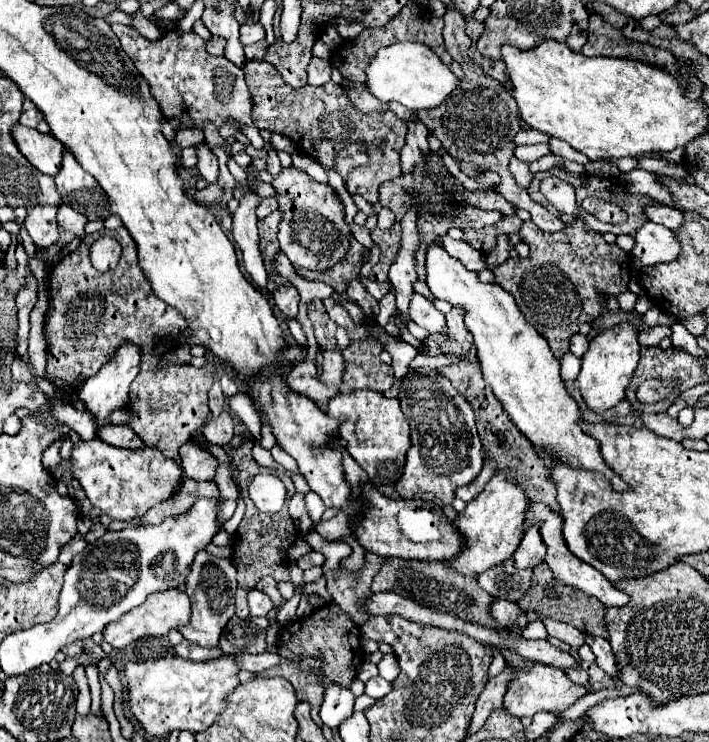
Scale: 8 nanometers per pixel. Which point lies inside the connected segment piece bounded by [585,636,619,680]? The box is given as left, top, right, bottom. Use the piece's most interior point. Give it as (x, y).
(604, 656)

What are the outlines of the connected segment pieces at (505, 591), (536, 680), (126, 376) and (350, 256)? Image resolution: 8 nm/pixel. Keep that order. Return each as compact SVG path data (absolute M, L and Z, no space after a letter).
M505 560L503 564L479 574L477 582L493 598L517 604L523 598L523 594L531 588L531 576L531 570L517 570L513 560Z
M535 664L529 672L519 672L517 678L509 684L503 708L513 714L513 716L535 716L537 712L545 710L545 712L555 712L561 714L567 708L571 708L577 700L581 700L583 696L587 696L587 688L573 684L569 680L569 676L565 674L565 670L561 668L553 668L547 664Z
M123 344L123 348L119 348L119 352L115 352L115 358L111 360L111 364L105 364L97 376L93 376L91 380L87 380L87 384L81 386L77 396L85 404L85 408L95 416L99 428L109 424L109 416L115 410L125 408L125 404L129 400L129 384L137 376L137 372L139 372L139 350L133 348L133 344L127 344L127 346Z
M351 236L349 240L349 250L347 254L341 258L339 264L335 264L333 268L329 268L327 272L311 272L311 270L297 270L297 274L301 278L307 278L307 280L319 280L319 282L325 282L329 286L333 286L333 290L337 290L339 294L343 294L343 290L349 286L349 282L353 278L359 276L361 272L361 264L363 264L363 254L365 254L365 248Z

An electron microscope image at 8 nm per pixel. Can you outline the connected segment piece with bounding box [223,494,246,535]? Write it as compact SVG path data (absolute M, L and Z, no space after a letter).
M240 494L236 502L237 502L237 508L233 517L230 520L228 520L223 526L223 529L232 535L236 535L235 533L237 532L237 529L246 511L245 501L243 500Z

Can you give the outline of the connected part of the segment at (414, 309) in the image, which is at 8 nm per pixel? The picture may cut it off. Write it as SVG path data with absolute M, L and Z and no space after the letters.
M413 294L411 304L409 304L409 312L415 324L419 324L421 328L429 330L431 334L441 334L447 336L447 320L445 316L433 306L431 300L423 298L421 294Z

